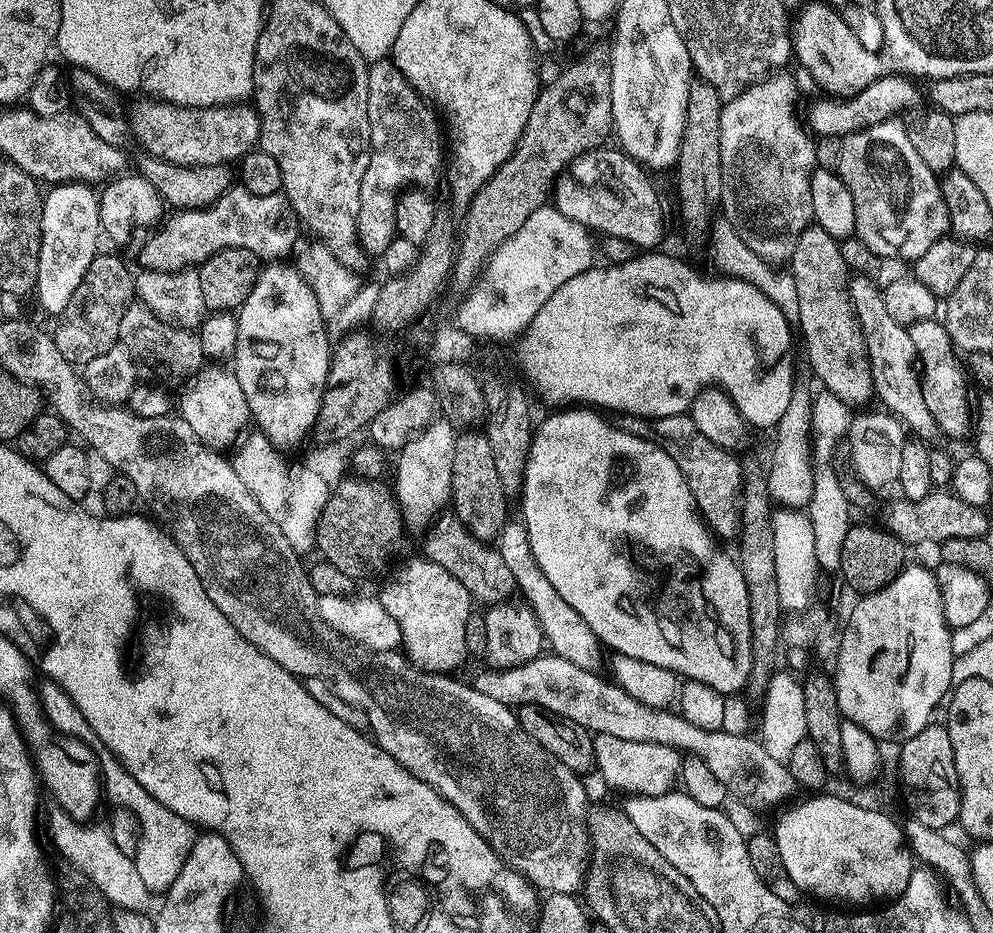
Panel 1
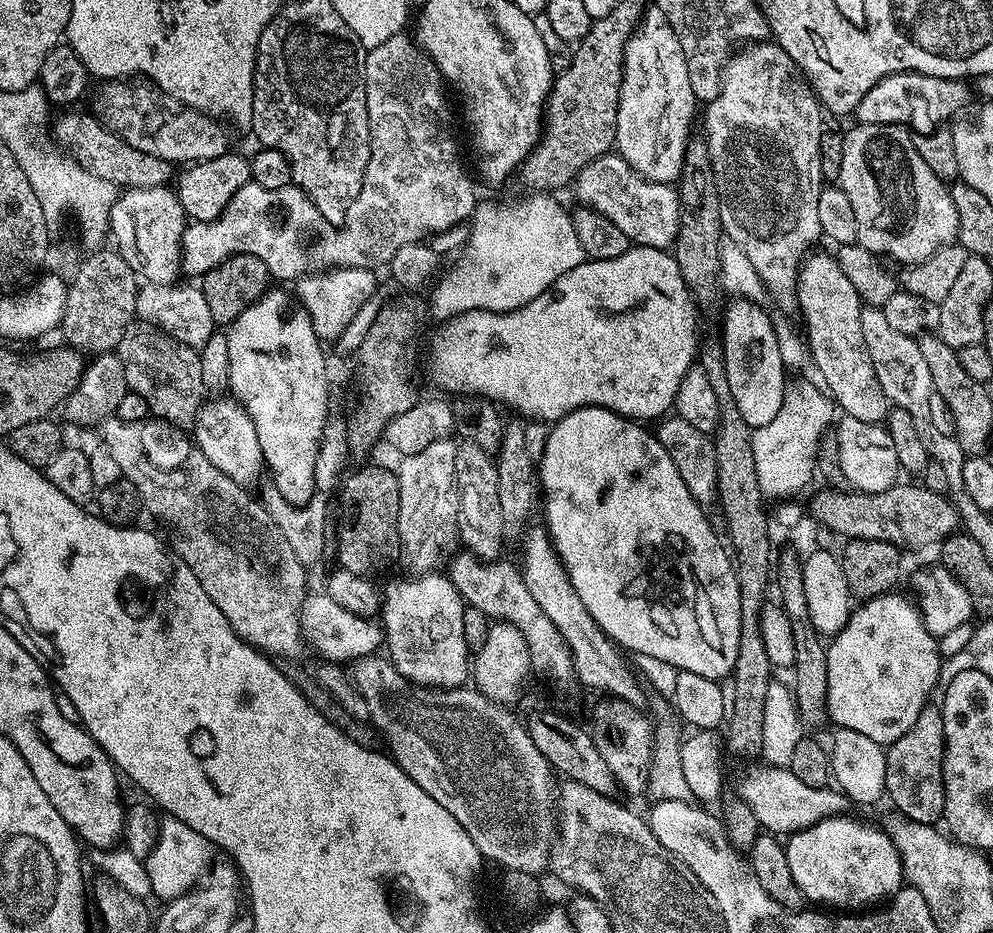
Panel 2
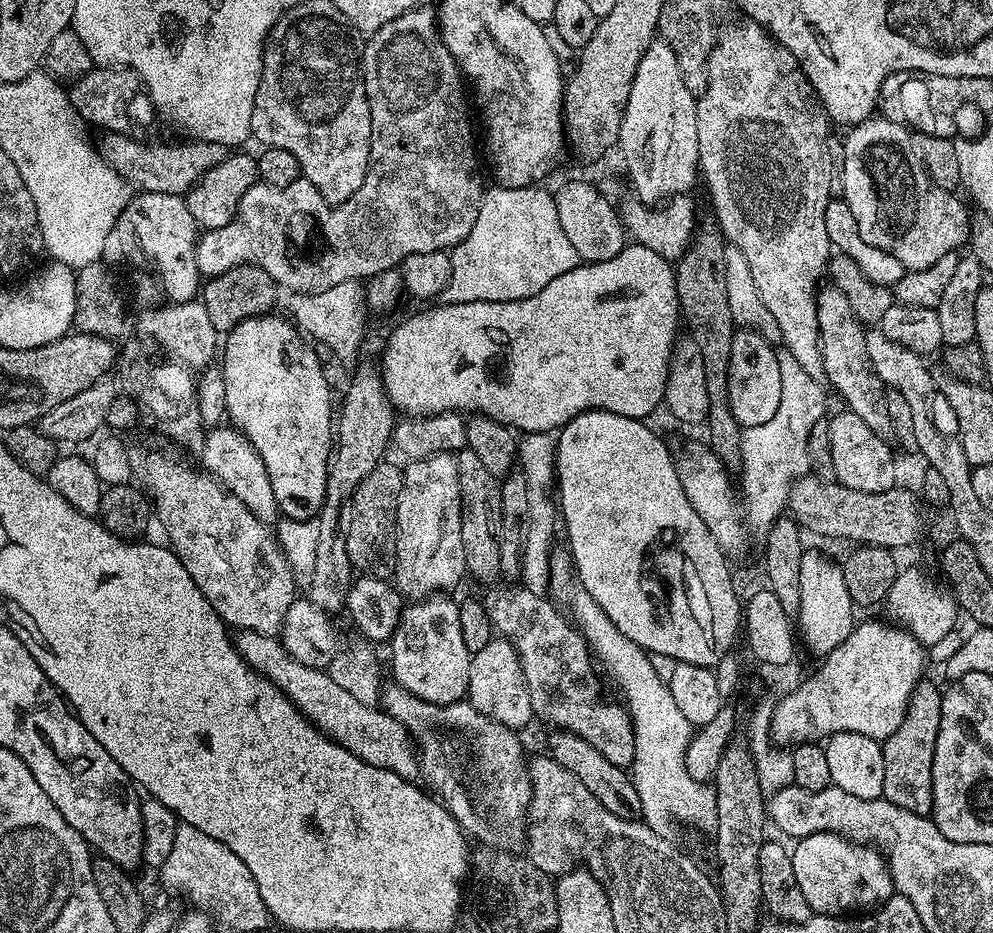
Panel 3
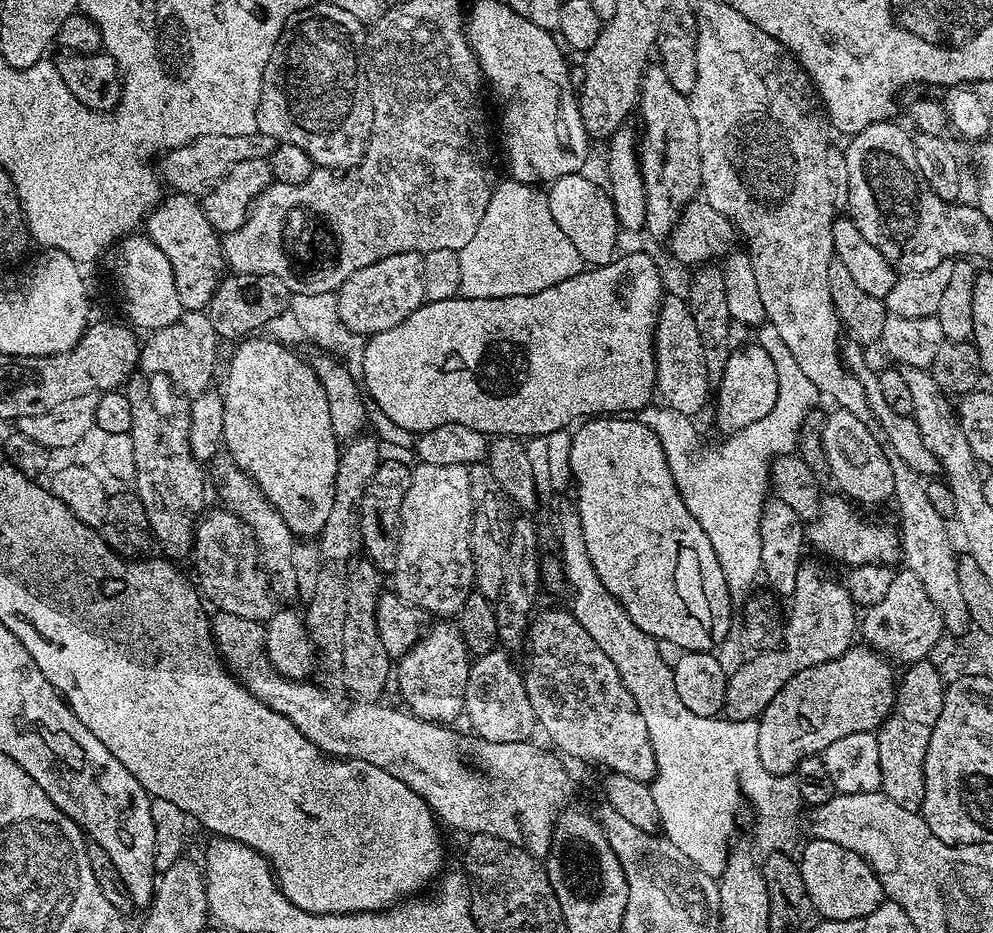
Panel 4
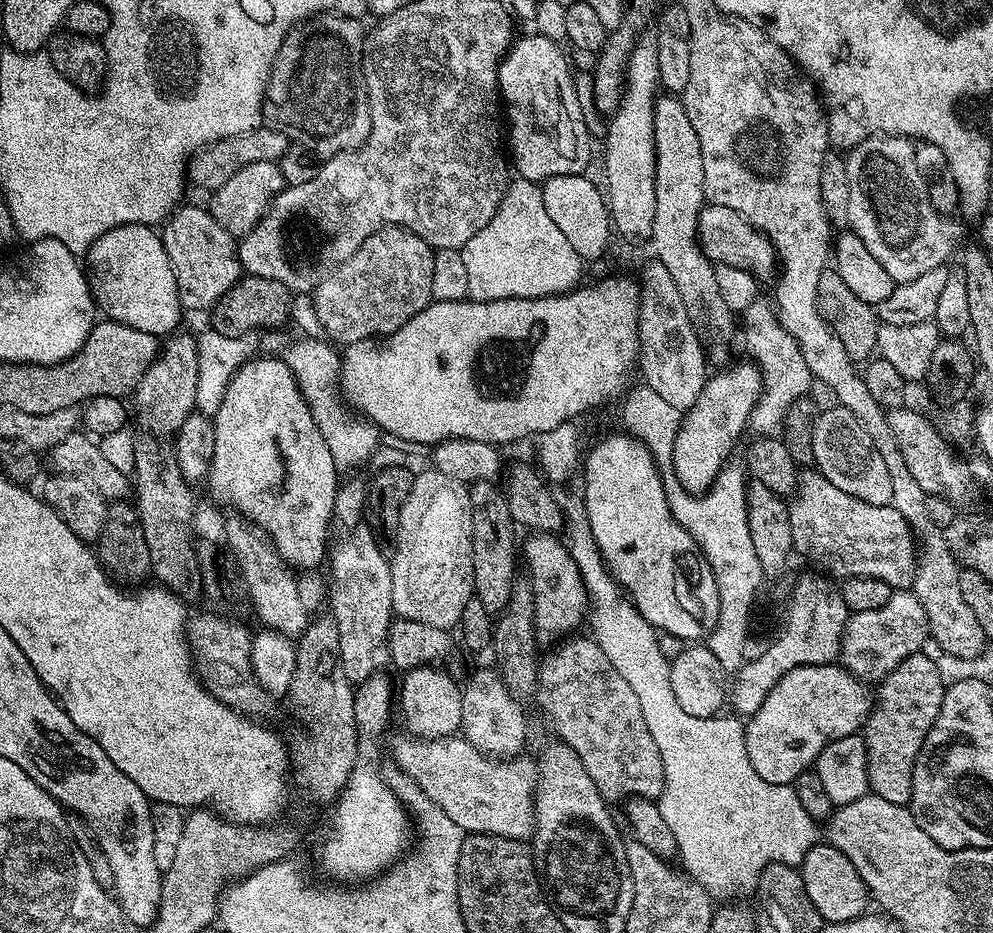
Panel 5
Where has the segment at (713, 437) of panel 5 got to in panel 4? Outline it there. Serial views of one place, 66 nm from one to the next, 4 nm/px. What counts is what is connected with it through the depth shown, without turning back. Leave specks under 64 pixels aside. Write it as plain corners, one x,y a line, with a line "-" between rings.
752,342
748,349
740,348
736,351
736,349
729,355
726,370
723,371
723,376
720,379
719,385
717,387
718,394
714,396
714,404
716,400
716,424
717,426
724,431
724,434
731,434
734,432
738,432
740,429
750,426
750,422
754,422
756,419
764,418
772,407
775,404
775,398
778,393
778,381
777,381
777,373
774,370
774,363
771,361
769,354
766,354
765,350
763,350
762,346
757,342

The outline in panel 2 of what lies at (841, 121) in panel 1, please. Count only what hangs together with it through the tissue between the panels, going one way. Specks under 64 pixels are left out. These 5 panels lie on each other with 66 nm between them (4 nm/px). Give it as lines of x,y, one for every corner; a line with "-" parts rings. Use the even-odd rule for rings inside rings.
892,72
866,92
856,107
855,119
861,124
890,125
909,124
917,134
933,132
936,126
948,118
953,119
974,97
971,85
964,80
950,80
933,73
-
968,84
968,85
967,85
-
956,113
956,114
955,114
-
909,121
909,122
908,122

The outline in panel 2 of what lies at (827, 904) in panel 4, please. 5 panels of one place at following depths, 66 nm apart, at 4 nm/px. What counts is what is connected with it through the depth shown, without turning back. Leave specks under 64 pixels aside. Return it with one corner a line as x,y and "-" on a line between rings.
848,814
831,816
828,820
819,820
814,826
804,828
800,832
791,833
787,837
786,847
790,874
794,874
794,882
798,882
798,890
802,890
805,901
812,903
813,900
816,903
813,905
816,906
827,906
832,910
864,910
887,901
906,884
902,858
888,833
883,827
876,825
875,828
872,824
851,820

